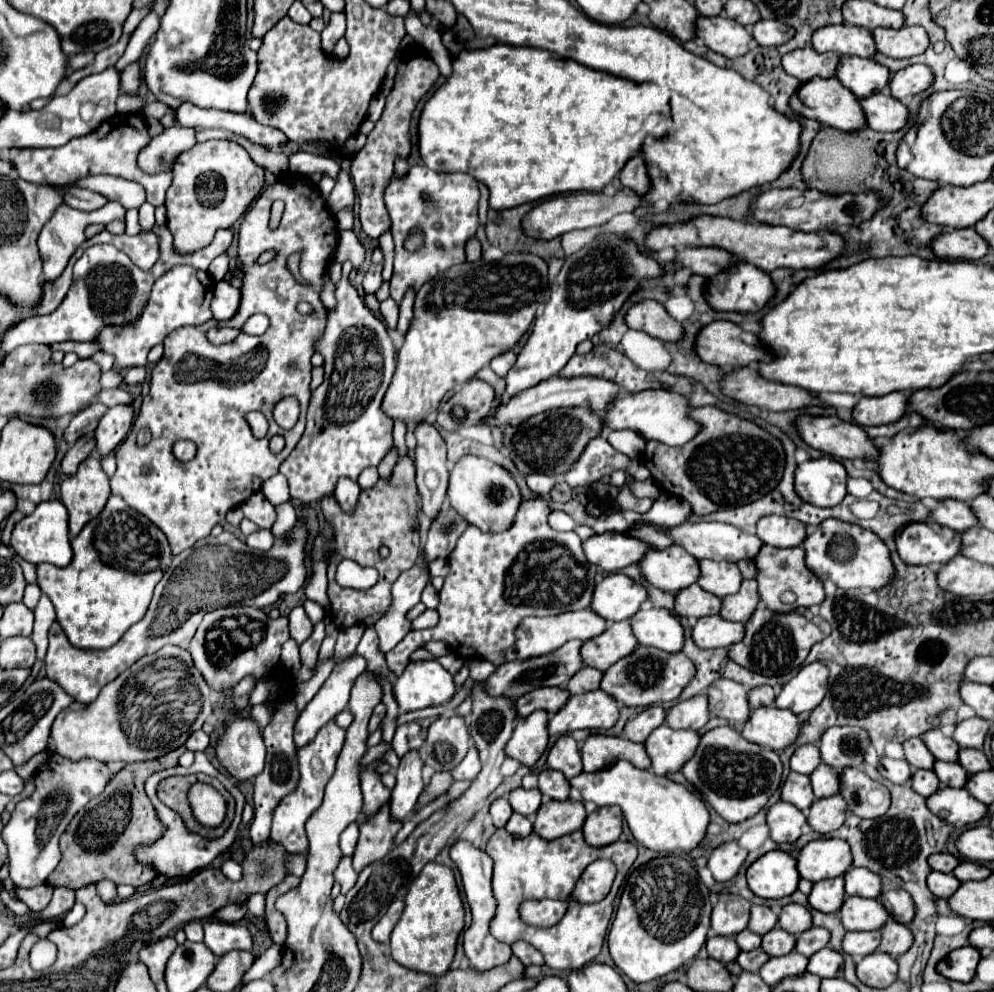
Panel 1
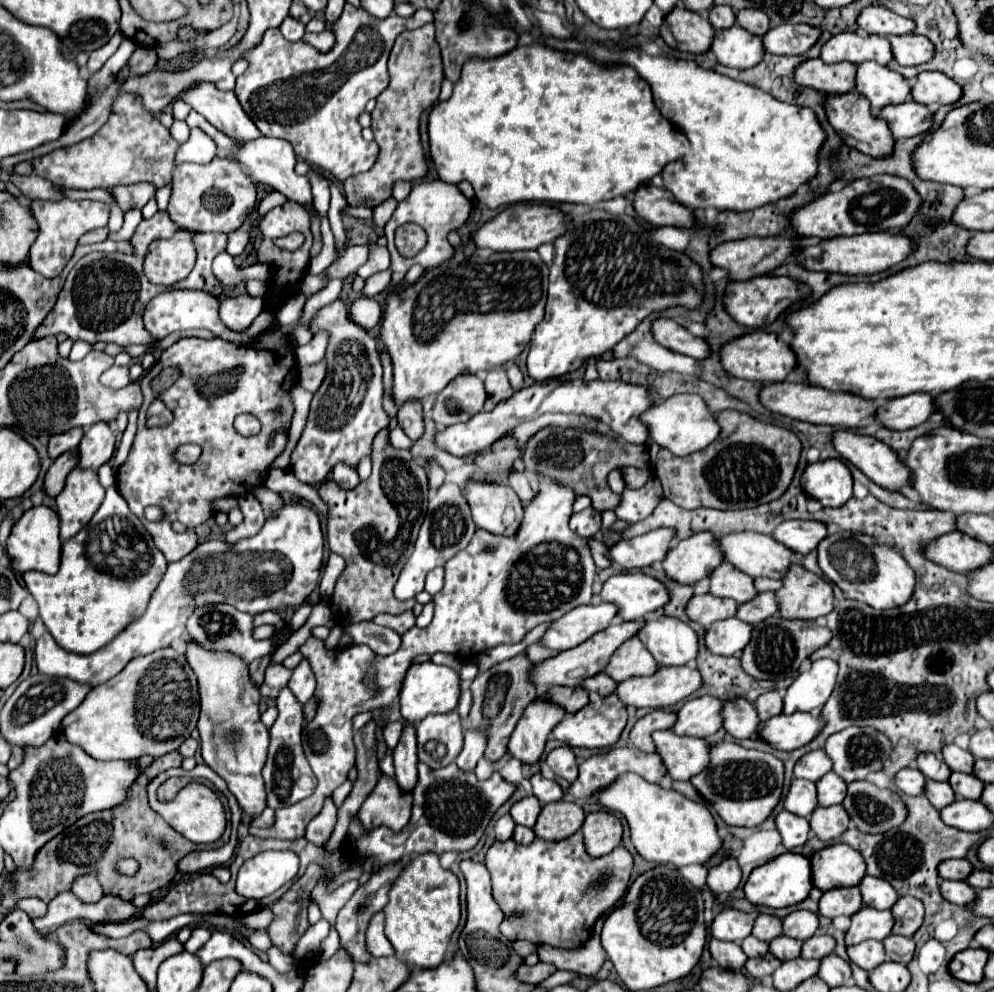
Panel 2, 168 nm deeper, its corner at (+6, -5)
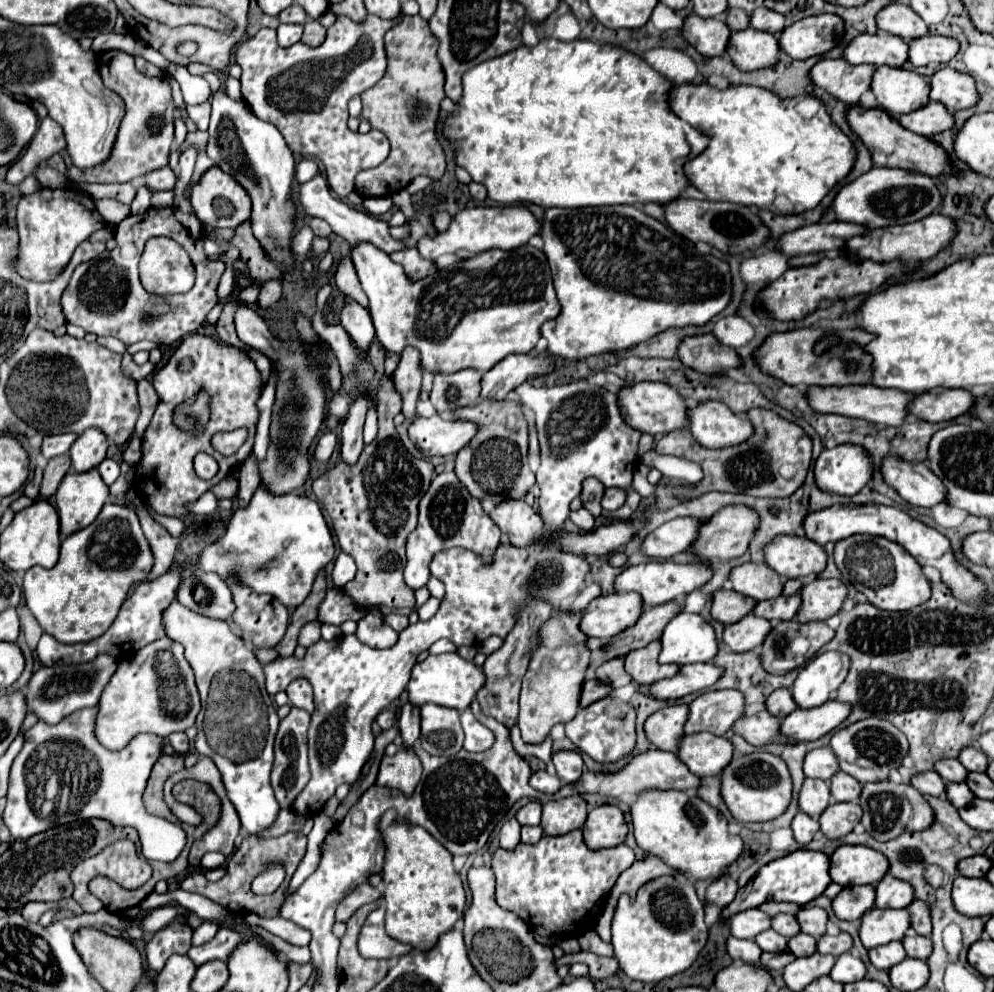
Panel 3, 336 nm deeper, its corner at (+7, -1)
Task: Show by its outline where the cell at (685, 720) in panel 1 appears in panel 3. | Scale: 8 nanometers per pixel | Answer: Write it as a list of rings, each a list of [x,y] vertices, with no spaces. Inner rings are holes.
[[[739,690],[705,692],[689,704],[685,734],[711,732],[717,736],[725,736],[741,714],[743,694],[739,694]]]

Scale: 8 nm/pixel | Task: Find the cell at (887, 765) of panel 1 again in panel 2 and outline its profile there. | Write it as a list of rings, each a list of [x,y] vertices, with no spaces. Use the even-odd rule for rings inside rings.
[[[904,768],[896,774],[896,786],[904,794],[910,796],[922,796],[926,786],[926,776],[918,768]]]

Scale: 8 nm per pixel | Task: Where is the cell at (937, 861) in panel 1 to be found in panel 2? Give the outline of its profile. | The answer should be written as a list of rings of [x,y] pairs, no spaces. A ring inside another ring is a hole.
[[[946,860],[940,864],[940,876],[948,880],[966,880],[972,870],[974,868],[968,860]]]

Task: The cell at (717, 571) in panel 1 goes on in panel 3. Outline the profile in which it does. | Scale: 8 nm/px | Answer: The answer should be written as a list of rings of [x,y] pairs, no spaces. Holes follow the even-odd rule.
[[[745,562],[733,568],[729,574],[729,582],[735,592],[747,594],[757,602],[777,598],[783,588],[783,580],[779,578],[779,574],[775,574],[765,564],[755,564],[755,562]]]

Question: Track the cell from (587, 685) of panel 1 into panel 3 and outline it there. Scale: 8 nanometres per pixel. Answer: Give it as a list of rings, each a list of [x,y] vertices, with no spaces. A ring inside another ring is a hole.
[[[613,658],[611,662],[605,662],[597,668],[597,680],[611,686],[613,690],[625,686],[631,682],[631,676],[623,668],[623,658]]]

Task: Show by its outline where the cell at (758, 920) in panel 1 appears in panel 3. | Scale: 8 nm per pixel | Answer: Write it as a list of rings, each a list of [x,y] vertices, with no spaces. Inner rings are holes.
[[[777,914],[771,918],[771,928],[777,934],[783,934],[785,938],[791,938],[795,934],[799,934],[799,924],[795,920],[793,914]]]

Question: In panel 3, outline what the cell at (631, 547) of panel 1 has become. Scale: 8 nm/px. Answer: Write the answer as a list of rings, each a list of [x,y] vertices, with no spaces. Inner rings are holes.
[[[675,518],[645,536],[639,552],[649,558],[671,558],[685,552],[697,538],[701,520],[697,518]]]

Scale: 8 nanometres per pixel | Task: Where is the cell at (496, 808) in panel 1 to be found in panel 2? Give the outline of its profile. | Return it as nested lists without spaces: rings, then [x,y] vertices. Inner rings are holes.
[[[510,814],[502,816],[498,822],[496,822],[496,840],[504,842],[504,840],[510,840],[512,834],[514,834],[514,828],[516,828],[516,822],[510,818]]]

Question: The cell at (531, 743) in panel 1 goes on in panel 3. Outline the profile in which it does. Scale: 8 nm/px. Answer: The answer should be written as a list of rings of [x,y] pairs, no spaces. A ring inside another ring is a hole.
[[[563,608],[557,610],[539,632],[539,648],[531,658],[521,690],[521,712],[517,726],[523,742],[541,744],[555,724],[575,718],[579,708],[579,690],[591,660],[585,640],[587,636],[579,630],[579,616],[567,614]]]

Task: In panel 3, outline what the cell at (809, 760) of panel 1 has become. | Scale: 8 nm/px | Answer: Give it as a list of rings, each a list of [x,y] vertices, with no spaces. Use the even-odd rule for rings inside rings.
[[[815,748],[803,760],[803,772],[807,778],[821,778],[827,782],[837,770],[837,758],[831,748]]]

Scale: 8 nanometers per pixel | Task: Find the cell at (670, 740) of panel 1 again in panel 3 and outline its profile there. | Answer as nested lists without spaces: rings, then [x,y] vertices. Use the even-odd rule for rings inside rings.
[[[707,732],[685,734],[679,740],[677,756],[693,774],[699,774],[699,778],[717,776],[729,764],[733,746],[727,738]]]

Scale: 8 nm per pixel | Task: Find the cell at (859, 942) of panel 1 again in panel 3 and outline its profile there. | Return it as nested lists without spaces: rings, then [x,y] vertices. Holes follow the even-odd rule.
[[[891,942],[887,946],[877,946],[875,950],[867,950],[867,954],[869,954],[871,964],[879,970],[889,970],[897,962],[905,960],[905,950],[899,942]]]

